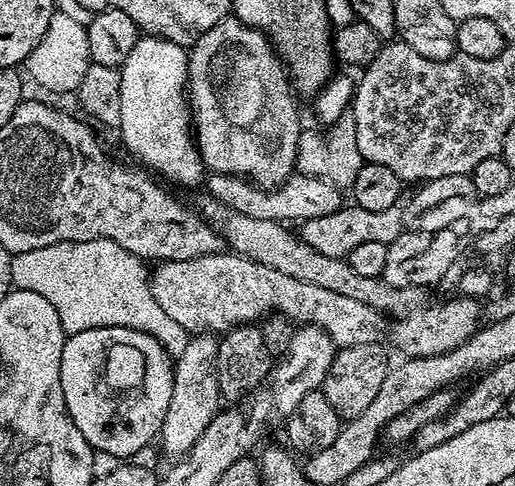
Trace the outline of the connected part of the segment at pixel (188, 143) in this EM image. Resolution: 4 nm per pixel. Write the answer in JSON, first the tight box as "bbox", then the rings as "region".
{"bbox":[117,35,205,188],"region":[[[144,35],[118,69],[121,116],[117,133],[124,146],[156,177],[164,176],[169,183],[180,184],[183,188],[193,187],[205,176],[203,159],[199,157],[189,125],[189,105],[185,95],[187,53],[184,45],[159,36]]]}

